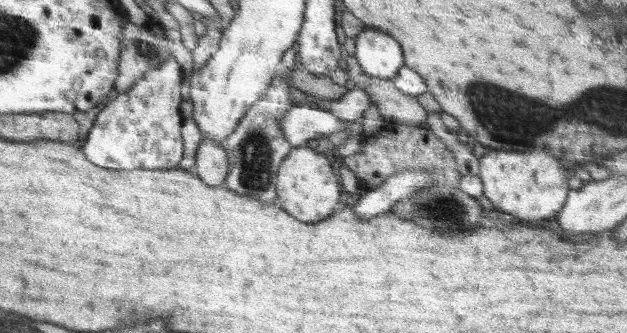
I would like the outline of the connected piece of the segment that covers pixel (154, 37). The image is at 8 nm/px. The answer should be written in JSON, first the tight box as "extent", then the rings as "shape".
{"extent":[116,19,194,93],"shape":[[[128,19],[123,30],[122,58],[119,59],[119,79],[116,80],[116,90],[119,93],[130,91],[143,76],[151,70],[156,69],[174,56],[185,75],[190,75],[194,71],[194,56],[191,49],[185,45],[174,32],[156,33],[147,27],[140,27]]]}

